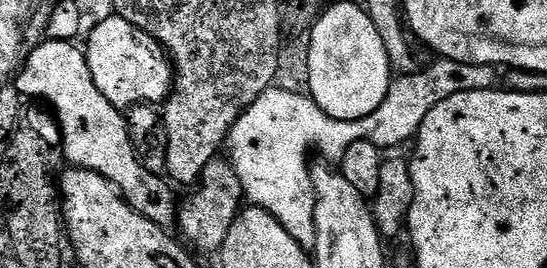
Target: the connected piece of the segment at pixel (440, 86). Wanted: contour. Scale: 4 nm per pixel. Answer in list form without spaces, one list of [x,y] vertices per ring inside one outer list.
[[[441,57],[433,60],[427,71],[415,69],[409,73],[399,74],[391,78],[390,88],[380,101],[380,105],[368,117],[363,119],[353,119],[344,121],[343,119],[333,119],[320,105],[316,105],[309,94],[298,91],[285,91],[281,85],[275,85],[266,90],[256,101],[248,108],[245,118],[250,119],[250,123],[243,122],[230,130],[228,140],[228,158],[233,166],[234,172],[238,174],[238,180],[242,186],[242,194],[255,207],[263,207],[284,229],[288,229],[291,237],[296,237],[296,241],[304,248],[313,248],[316,241],[316,201],[314,200],[314,186],[310,180],[311,160],[306,160],[306,154],[310,147],[319,147],[323,151],[325,158],[330,161],[341,160],[342,154],[357,139],[367,139],[370,143],[376,144],[380,149],[386,147],[398,147],[401,143],[409,144],[415,138],[424,125],[424,117],[436,109],[440,101],[448,101],[448,97],[456,97],[456,93],[465,91],[489,91],[495,86],[494,75],[495,68],[488,65],[468,65],[460,61],[443,59]]]

